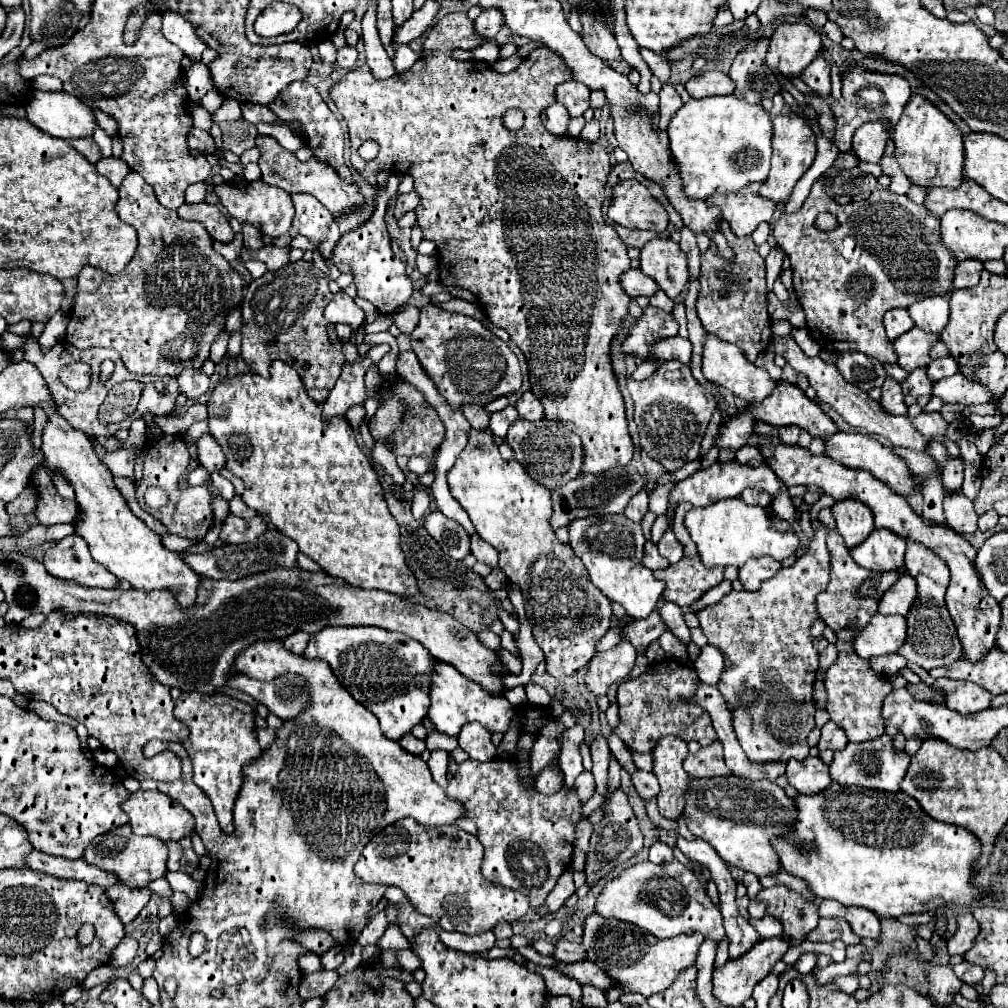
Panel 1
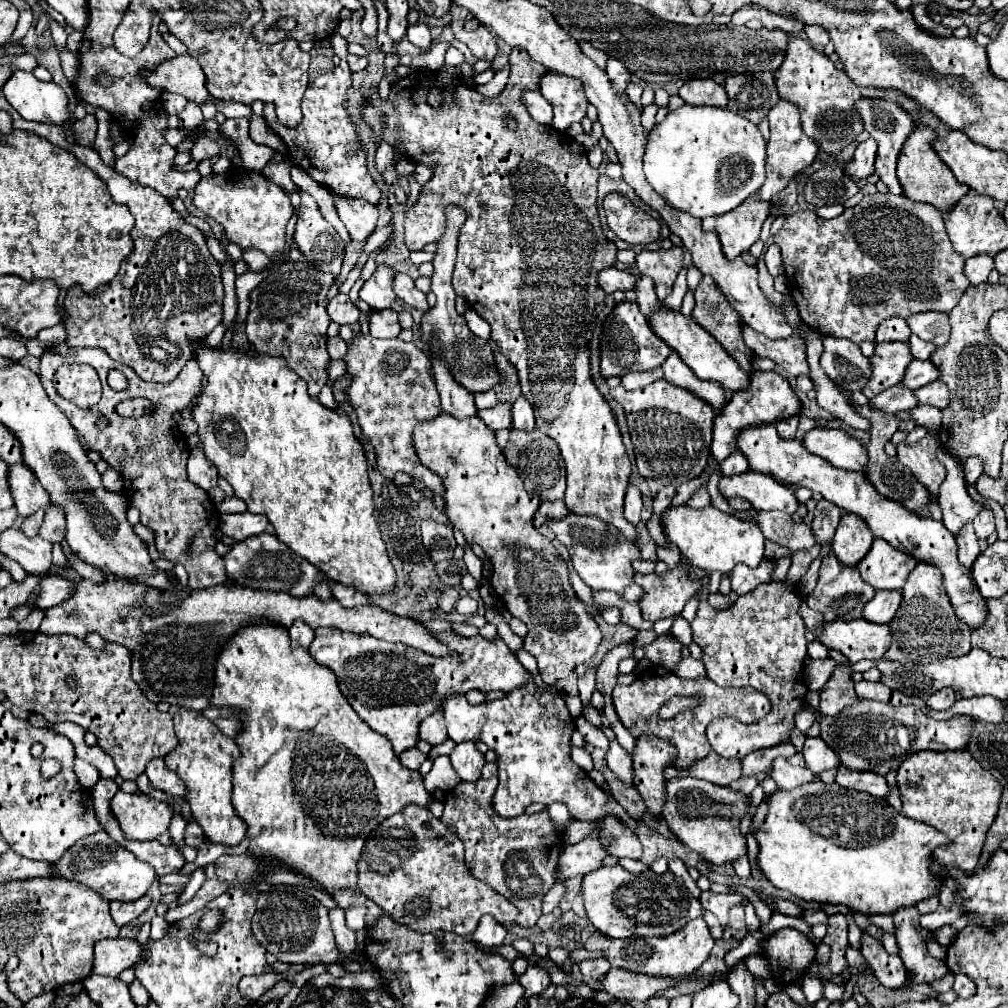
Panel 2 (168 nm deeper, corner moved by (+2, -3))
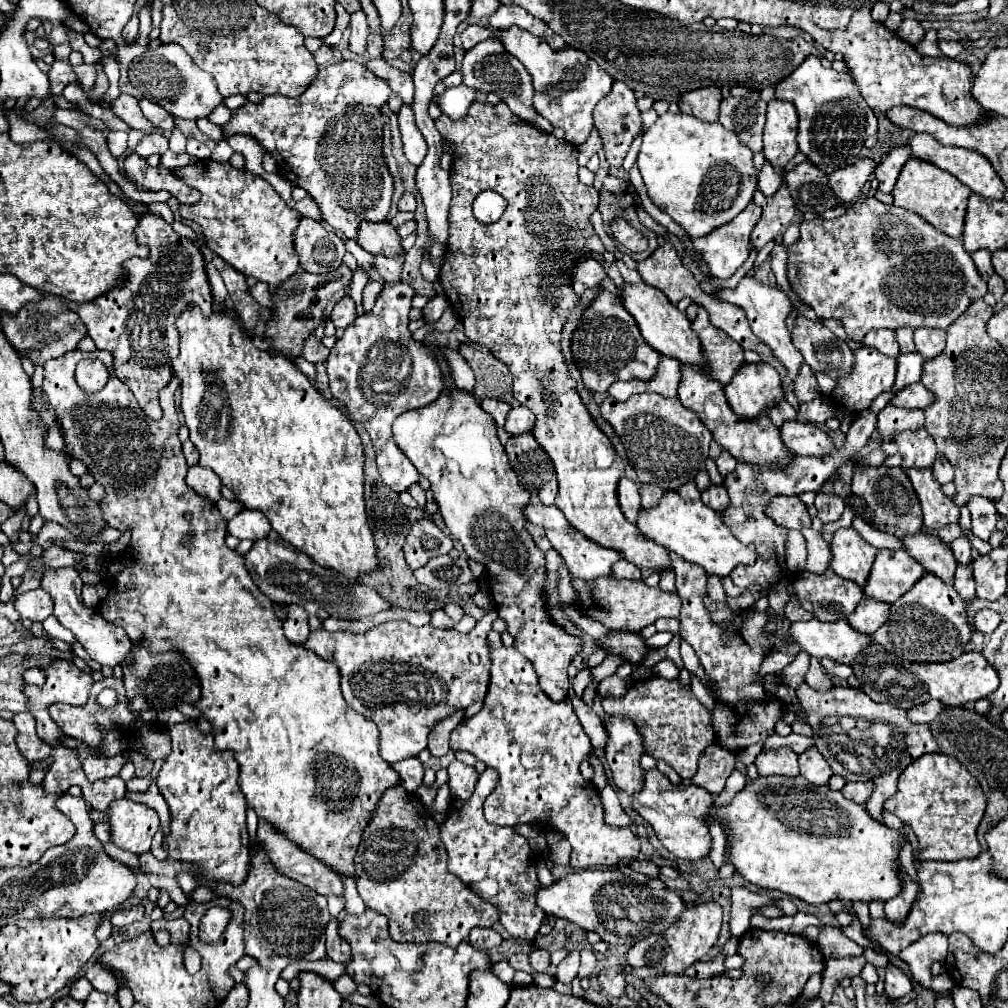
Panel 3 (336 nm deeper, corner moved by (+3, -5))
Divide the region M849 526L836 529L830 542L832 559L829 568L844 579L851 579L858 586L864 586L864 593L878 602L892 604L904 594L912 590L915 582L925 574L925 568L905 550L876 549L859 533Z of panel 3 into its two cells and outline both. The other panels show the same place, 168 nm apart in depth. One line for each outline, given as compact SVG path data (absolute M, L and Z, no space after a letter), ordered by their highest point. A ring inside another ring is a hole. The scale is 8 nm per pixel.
M849 526L836 529L830 542L832 559L829 568L844 579L864 586L878 549Z
M879 549L864 585L864 593L878 602L892 604L912 590L925 568L905 550Z

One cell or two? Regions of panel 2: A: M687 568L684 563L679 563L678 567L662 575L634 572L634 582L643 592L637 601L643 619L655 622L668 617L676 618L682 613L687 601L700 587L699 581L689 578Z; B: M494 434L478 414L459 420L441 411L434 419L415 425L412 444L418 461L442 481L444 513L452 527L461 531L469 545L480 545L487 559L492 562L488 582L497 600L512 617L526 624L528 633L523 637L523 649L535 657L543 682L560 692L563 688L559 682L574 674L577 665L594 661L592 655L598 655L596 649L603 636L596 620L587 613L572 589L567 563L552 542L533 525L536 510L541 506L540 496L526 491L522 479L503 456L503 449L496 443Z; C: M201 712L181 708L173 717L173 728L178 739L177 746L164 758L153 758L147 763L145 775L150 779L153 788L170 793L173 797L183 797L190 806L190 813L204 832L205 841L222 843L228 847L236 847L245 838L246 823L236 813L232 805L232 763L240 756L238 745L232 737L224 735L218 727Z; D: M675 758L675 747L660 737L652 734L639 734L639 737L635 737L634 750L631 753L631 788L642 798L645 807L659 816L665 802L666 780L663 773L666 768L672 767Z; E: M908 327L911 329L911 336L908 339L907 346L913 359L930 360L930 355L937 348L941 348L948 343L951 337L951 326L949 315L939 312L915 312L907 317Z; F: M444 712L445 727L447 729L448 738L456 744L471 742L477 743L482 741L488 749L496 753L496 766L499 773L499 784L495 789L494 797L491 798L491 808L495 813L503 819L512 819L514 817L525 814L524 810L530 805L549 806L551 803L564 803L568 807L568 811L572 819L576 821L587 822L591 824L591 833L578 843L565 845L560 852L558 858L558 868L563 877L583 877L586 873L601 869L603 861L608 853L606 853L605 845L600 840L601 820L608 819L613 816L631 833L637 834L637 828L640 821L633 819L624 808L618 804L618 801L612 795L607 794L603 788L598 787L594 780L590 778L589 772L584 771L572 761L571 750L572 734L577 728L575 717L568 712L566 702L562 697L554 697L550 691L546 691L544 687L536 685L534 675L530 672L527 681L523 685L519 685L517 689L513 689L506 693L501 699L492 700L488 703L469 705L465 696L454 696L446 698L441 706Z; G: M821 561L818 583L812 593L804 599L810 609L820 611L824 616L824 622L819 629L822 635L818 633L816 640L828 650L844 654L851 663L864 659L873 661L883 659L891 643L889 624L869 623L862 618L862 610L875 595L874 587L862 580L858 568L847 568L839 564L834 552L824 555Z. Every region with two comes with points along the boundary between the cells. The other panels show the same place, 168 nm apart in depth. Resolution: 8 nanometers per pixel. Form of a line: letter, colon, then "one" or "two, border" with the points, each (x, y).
A: one
B: one
C: two, border (164, 758), (164, 764), (182, 781), (186, 789), (182, 794), (183, 796)
D: one
E: two, border (911, 334), (929, 341), (937, 347)
F: one
G: two, border (861, 618), (858, 617), (851, 620), (837, 619), (824, 622)

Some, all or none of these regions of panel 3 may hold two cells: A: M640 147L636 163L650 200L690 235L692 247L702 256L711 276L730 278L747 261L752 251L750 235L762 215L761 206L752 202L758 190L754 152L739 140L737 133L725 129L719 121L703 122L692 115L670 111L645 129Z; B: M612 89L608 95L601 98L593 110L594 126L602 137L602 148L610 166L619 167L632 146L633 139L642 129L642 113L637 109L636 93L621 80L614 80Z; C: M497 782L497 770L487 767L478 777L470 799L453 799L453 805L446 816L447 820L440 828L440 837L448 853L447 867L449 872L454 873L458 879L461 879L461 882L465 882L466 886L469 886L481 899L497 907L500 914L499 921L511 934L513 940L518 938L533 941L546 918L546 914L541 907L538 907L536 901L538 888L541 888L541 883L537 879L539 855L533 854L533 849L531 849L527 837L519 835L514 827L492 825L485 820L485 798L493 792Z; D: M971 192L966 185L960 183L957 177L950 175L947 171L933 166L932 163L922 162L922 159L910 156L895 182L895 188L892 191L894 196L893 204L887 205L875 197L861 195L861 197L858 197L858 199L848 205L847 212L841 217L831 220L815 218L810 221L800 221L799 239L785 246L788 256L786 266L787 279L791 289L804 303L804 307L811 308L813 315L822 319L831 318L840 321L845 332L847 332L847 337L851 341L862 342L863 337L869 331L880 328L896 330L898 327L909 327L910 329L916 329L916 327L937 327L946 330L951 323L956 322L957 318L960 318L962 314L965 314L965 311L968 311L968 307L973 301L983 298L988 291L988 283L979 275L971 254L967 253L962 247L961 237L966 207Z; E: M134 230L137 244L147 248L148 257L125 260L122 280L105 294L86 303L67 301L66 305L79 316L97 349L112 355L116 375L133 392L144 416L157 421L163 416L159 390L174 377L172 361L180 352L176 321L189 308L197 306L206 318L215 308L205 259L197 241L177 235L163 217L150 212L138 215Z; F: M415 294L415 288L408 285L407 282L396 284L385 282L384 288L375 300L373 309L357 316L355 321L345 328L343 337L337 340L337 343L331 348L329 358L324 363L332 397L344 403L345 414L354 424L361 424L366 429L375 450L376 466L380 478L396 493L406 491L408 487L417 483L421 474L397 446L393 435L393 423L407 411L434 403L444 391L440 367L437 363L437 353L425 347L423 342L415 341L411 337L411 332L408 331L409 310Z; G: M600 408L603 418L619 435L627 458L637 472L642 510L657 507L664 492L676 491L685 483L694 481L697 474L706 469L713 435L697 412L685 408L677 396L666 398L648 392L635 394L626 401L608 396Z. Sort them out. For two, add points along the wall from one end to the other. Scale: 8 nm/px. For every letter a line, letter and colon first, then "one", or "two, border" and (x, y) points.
A: two, border (751, 202), (722, 225), (700, 237), (692, 238)
B: one
C: one
D: two, border (893, 204), (916, 212), (942, 233), (960, 238)
E: one
F: one
G: two, border (640, 484), (657, 484), (664, 491)

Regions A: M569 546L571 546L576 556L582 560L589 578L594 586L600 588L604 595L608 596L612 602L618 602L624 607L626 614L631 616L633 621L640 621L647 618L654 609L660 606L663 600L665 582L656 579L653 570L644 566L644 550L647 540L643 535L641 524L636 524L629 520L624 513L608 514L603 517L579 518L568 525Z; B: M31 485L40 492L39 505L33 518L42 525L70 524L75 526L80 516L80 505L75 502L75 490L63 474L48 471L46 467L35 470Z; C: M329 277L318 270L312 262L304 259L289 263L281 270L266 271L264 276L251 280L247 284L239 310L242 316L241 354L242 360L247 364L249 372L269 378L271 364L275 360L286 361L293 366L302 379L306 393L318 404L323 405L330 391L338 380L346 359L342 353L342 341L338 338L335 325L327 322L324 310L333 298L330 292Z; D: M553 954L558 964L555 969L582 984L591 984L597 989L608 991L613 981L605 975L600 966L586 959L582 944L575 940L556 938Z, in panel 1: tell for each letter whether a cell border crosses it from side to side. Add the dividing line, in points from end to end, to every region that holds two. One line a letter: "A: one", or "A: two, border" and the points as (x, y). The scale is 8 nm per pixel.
A: one
B: two, border (49, 471), (48, 473), (55, 489), (66, 499), (74, 501)
C: one
D: two, border (585, 958), (574, 962), (558, 962)

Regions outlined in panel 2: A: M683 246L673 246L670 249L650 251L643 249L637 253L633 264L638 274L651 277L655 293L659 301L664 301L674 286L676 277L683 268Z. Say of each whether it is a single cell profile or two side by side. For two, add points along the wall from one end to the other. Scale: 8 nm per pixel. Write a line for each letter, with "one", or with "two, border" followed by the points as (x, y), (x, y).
A: one

